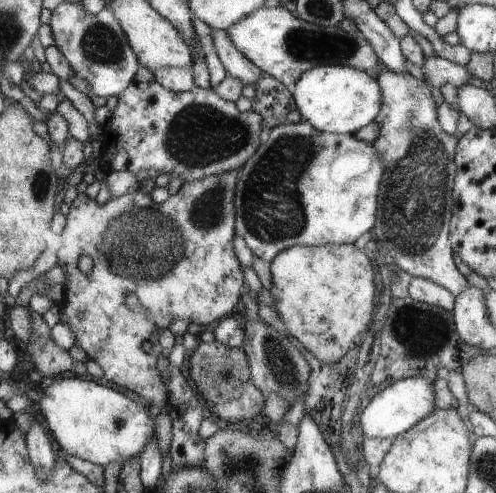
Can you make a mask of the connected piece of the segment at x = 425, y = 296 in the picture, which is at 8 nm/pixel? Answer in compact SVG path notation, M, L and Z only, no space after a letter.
M412 277L409 283L408 297L418 302L437 306L446 312L452 312L455 307L455 296L452 296L446 288L438 286L436 282L430 282L424 278Z

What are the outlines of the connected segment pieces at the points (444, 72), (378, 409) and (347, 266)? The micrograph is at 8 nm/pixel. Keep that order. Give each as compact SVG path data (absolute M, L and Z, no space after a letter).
M442 56L426 58L426 62L422 64L421 68L424 74L423 81L429 84L430 88L442 88L444 84L460 88L460 86L468 84L468 80L473 77L466 66L452 64L448 60L444 60Z
M412 377L402 379L393 385L387 386L370 401L370 404L362 411L360 424L367 438L395 438L405 433L418 422L430 416L436 409L436 390L434 383L428 378Z
M353 244L296 245L277 254L277 258L270 262L270 274L270 293L274 298L280 326L287 334L294 336L308 352L312 352L320 362L332 364L342 360L346 352L352 348L354 338L360 332L368 330L376 308L376 284L372 260L366 256L364 249L360 250Z

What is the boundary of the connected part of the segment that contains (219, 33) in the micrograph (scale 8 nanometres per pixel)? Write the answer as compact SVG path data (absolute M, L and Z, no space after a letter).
M212 28L212 42L227 75L238 78L240 82L244 82L244 86L255 87L258 78L262 78L263 72L232 44L226 31Z

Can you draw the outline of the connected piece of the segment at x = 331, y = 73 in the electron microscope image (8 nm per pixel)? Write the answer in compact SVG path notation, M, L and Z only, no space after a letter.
M346 65L315 66L298 78L291 93L301 120L318 132L354 135L381 112L381 86L378 86L377 78Z

